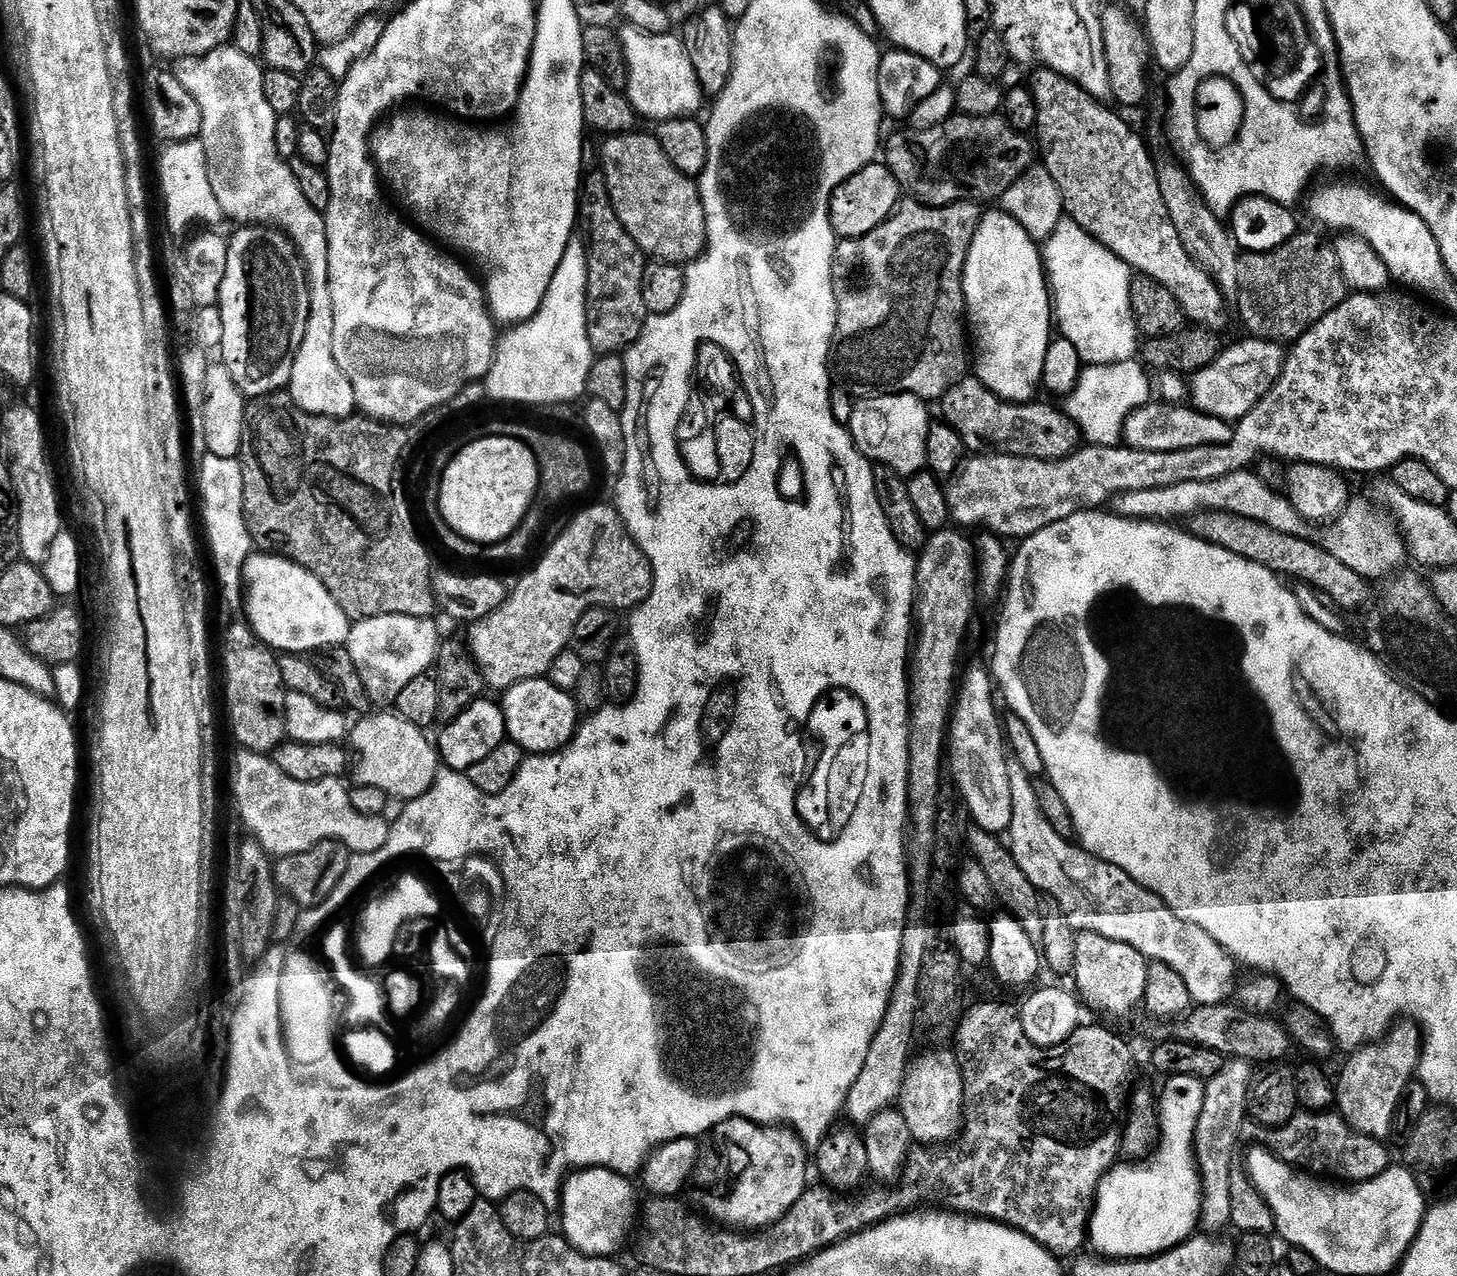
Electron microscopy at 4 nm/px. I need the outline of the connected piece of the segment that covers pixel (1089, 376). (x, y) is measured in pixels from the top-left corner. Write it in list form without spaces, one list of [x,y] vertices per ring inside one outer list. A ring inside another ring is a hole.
[[[1131,359],[1121,364],[1094,364],[1085,367],[1077,377],[1076,384],[1067,393],[1068,401],[1062,404],[1063,411],[1080,427],[1081,437],[1089,445],[1117,447],[1124,435],[1124,423],[1128,420],[1129,413],[1149,403],[1149,373],[1136,363],[1135,359]]]

